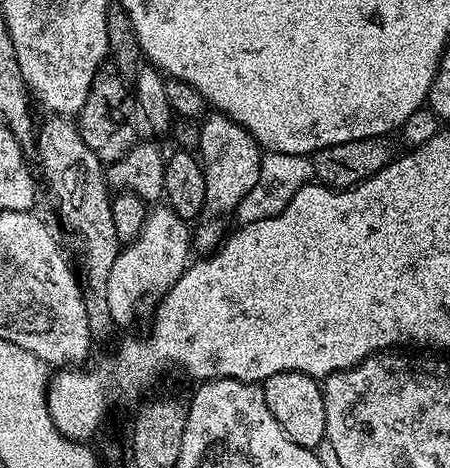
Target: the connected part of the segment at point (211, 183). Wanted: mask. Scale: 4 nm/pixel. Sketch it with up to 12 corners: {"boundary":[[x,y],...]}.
{"boundary":[[221,114],[201,121],[206,207],[192,232],[209,254],[260,178],[263,149]]}

